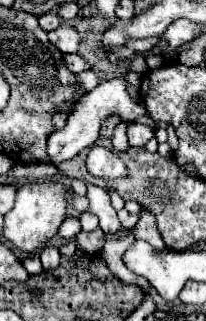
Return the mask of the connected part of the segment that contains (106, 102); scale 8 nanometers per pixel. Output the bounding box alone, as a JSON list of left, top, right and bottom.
[47,52,147,164]

